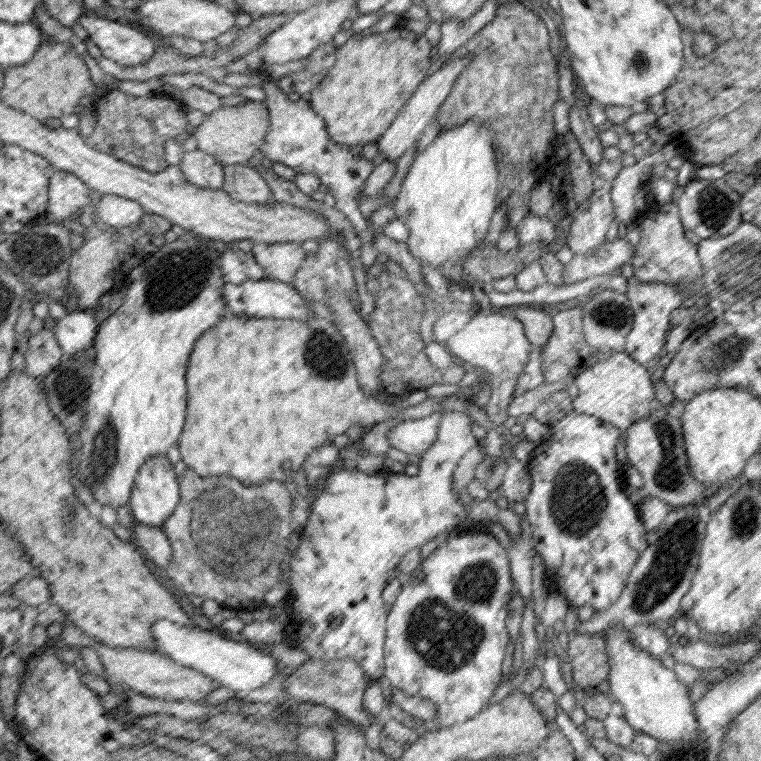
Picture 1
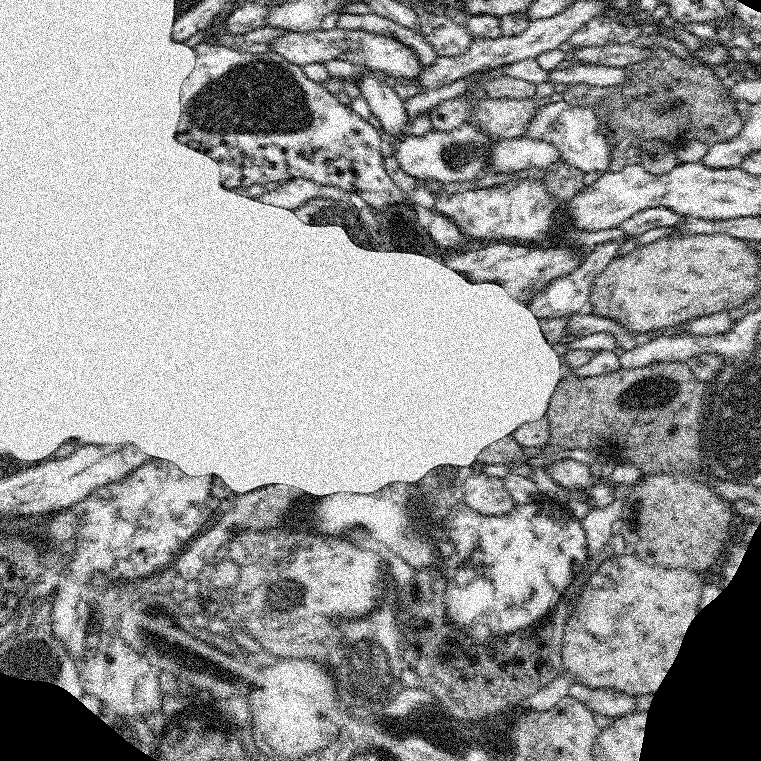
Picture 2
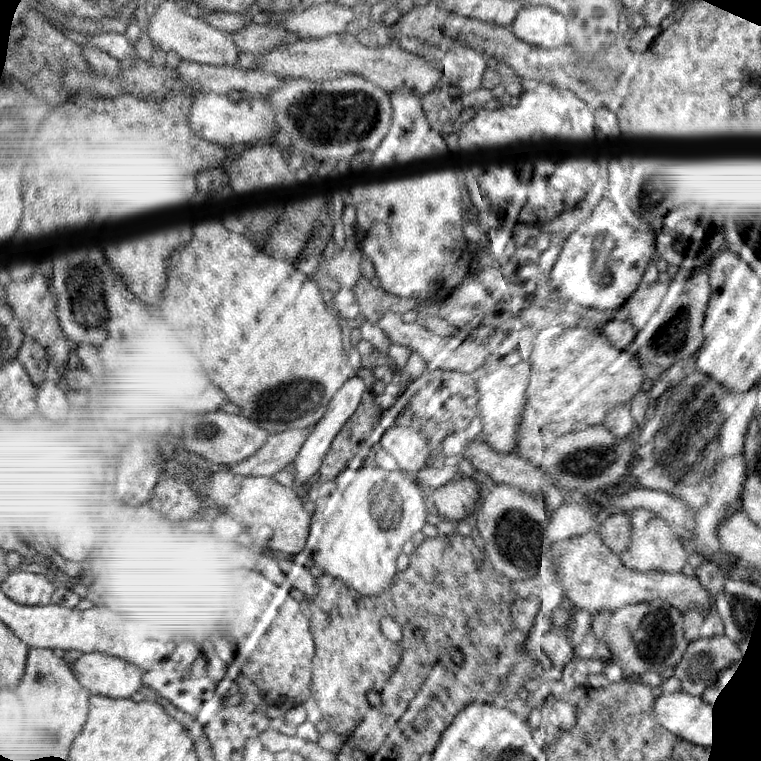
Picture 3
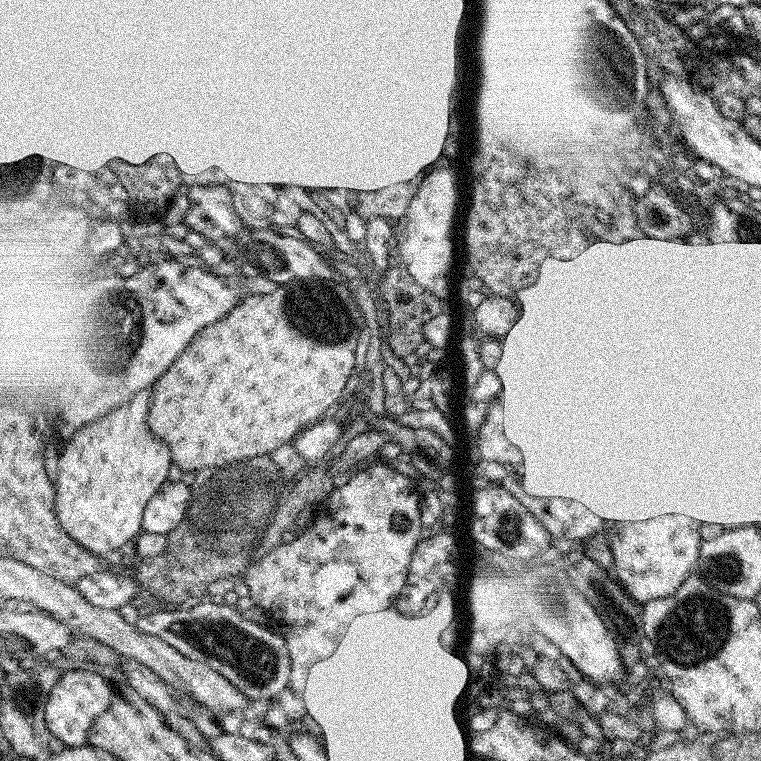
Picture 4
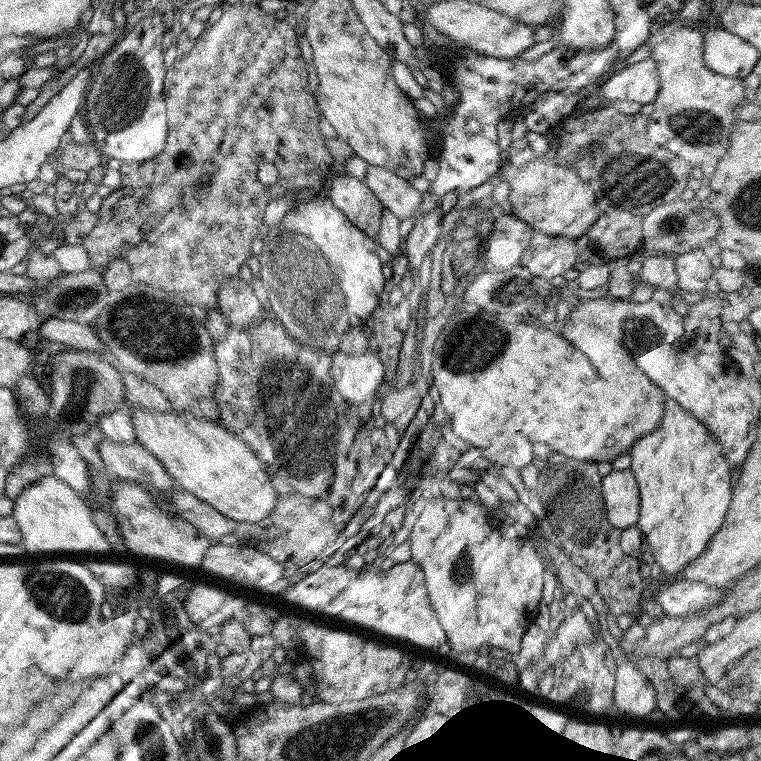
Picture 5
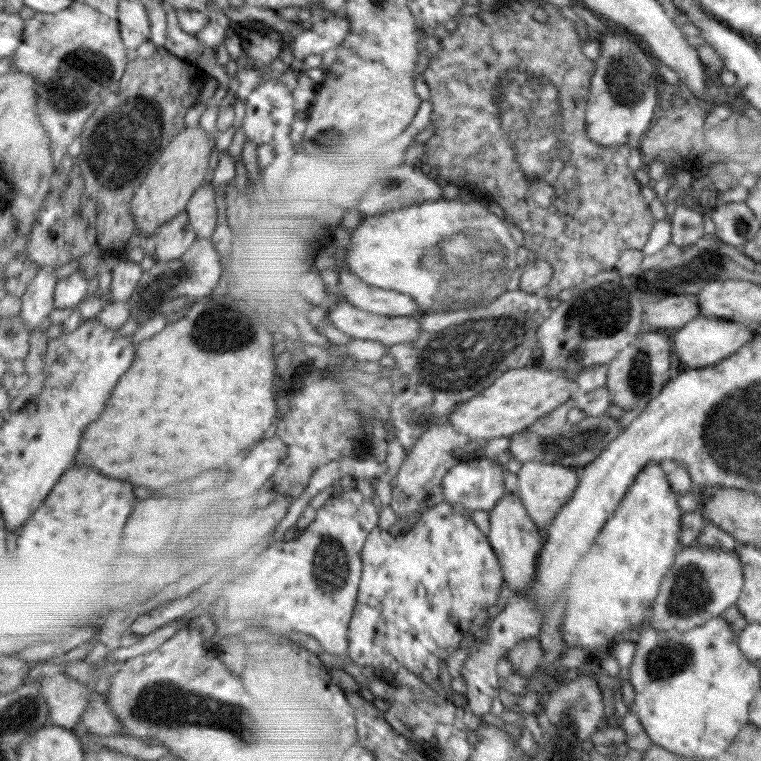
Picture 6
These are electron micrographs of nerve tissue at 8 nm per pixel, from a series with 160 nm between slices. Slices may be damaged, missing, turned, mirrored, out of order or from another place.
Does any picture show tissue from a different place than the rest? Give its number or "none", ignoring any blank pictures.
2

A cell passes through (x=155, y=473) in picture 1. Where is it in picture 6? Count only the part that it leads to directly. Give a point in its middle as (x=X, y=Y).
(x=146, y=531)

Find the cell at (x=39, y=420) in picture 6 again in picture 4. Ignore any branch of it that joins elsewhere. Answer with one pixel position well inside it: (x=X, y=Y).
(x=123, y=333)

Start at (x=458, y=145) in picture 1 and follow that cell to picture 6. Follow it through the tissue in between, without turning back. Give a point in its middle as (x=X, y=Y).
(x=451, y=253)

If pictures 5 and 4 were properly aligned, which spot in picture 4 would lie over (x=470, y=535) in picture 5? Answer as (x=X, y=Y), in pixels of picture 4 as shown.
(x=348, y=536)

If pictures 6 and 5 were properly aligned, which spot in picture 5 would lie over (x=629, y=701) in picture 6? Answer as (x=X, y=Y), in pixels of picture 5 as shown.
(x=140, y=642)

